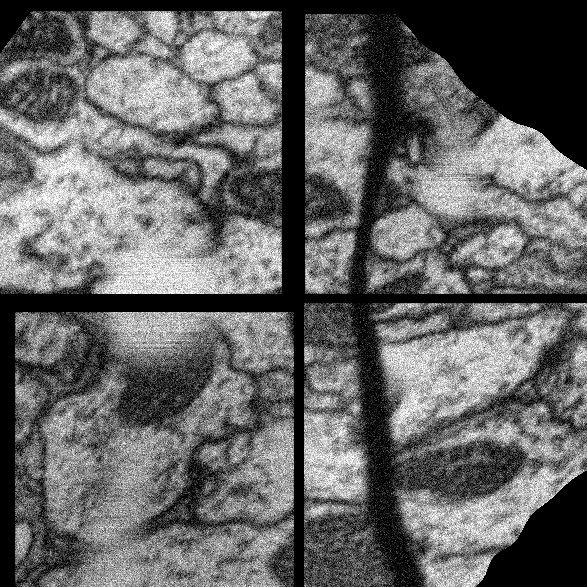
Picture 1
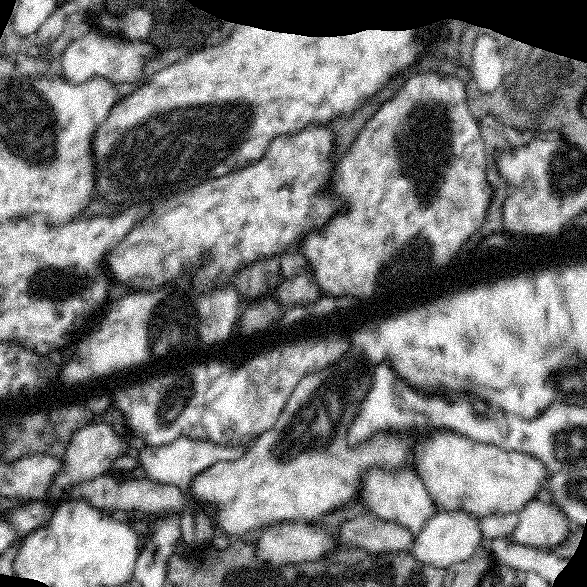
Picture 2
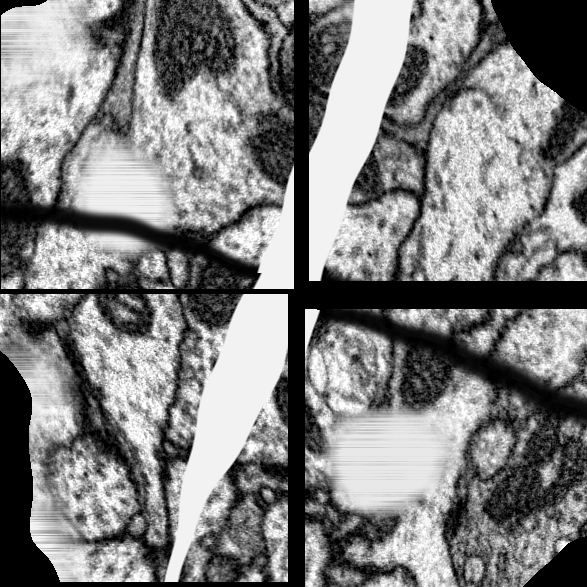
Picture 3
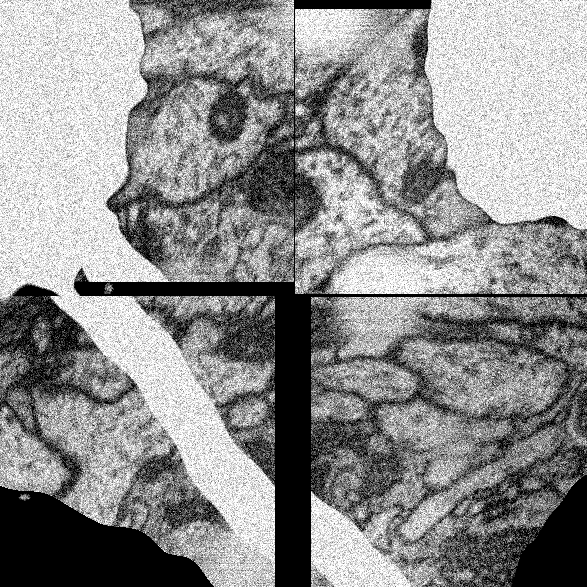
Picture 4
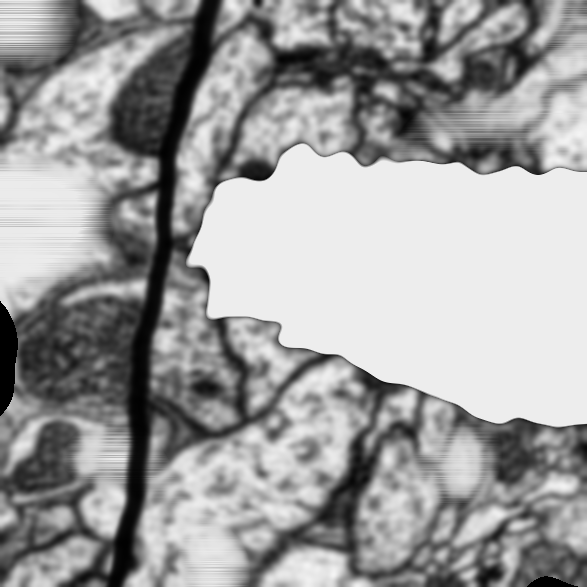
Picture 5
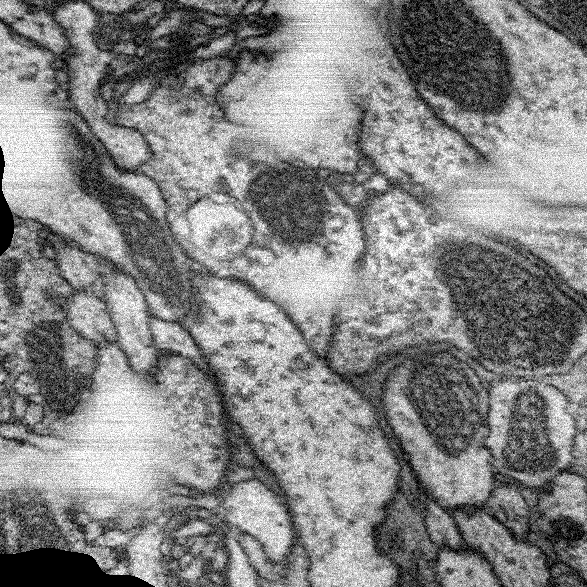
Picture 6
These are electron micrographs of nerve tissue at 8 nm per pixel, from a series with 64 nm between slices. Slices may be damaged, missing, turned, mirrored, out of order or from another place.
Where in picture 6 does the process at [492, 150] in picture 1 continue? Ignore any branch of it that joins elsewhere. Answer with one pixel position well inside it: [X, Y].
[8, 76]

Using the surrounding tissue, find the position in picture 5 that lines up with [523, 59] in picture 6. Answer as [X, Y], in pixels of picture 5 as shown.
[118, 83]

